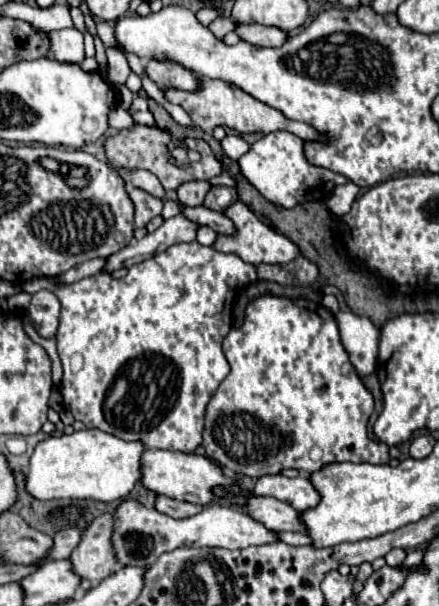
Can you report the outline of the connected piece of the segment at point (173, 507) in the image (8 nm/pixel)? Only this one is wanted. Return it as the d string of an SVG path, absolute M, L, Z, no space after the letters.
M158 495L156 511L170 515L174 519L186 519L186 517L198 515L198 511L202 511L202 505L194 505L188 501L178 501L178 499L170 499L166 495Z

